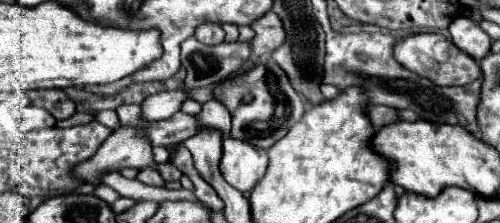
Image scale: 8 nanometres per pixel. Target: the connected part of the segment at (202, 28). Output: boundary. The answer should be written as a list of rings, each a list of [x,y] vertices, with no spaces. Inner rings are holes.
[[[203,23],[197,27],[195,37],[205,45],[217,45],[225,39],[225,31],[223,31],[221,23]]]

